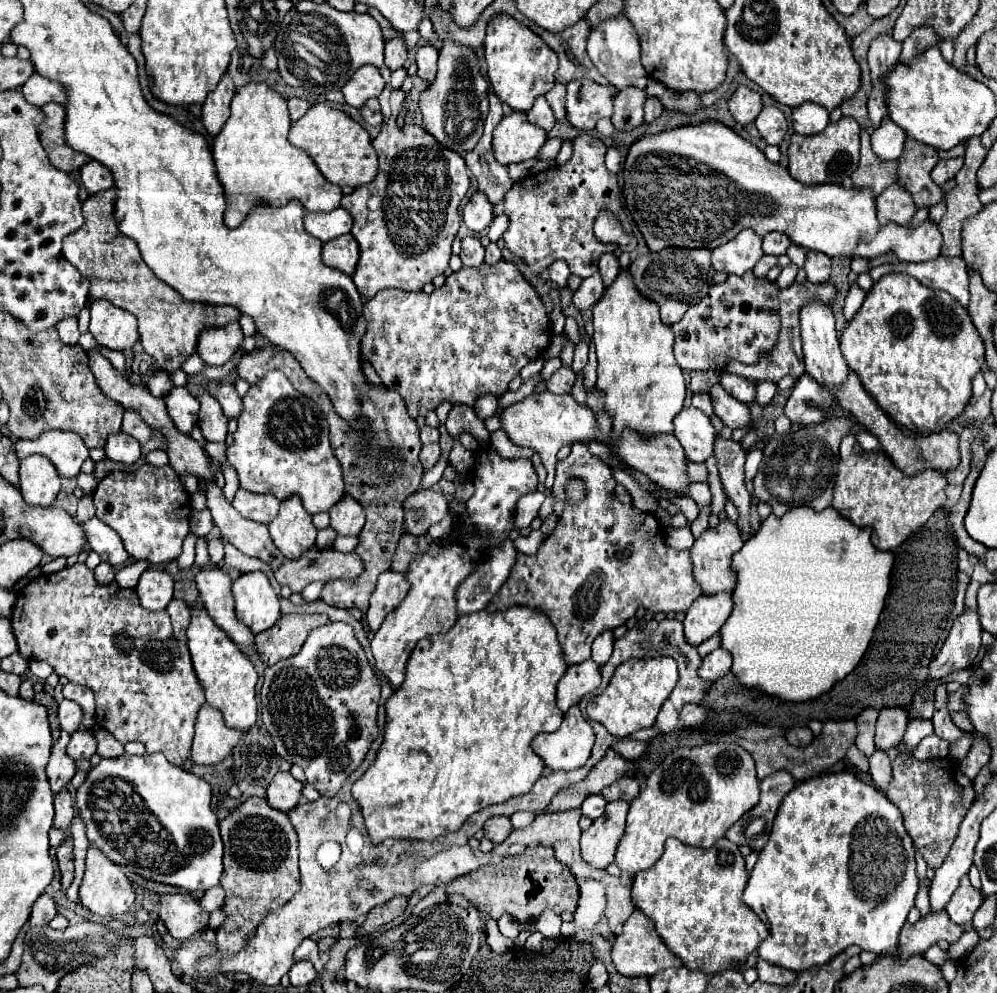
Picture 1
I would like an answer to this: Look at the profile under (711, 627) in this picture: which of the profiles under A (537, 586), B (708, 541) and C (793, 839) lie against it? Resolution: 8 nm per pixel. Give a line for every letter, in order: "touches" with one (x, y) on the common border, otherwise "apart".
A: touches (692, 602)
B: touches (716, 594)
C: apart

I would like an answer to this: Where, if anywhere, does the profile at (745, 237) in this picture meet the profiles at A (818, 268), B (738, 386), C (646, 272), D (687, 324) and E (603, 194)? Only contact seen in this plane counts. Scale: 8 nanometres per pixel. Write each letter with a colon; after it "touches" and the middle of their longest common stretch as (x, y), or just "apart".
A: apart
B: apart
C: touches (710, 258)
D: touches (740, 275)
E: apart

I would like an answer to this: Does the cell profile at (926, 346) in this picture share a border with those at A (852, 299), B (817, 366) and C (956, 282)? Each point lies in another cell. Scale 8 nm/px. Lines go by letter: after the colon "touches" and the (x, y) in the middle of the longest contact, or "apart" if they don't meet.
A: touches (859, 309)
B: touches (843, 355)
C: touches (924, 285)

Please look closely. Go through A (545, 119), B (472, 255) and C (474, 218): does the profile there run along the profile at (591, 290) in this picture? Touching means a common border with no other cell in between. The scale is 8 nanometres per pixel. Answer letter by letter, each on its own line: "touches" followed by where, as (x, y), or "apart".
A: apart
B: apart
C: apart

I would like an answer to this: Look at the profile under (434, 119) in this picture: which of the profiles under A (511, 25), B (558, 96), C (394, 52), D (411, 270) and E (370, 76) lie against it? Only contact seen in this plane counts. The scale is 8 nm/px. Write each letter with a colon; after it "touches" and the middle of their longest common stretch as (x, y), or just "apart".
A: touches (485, 75)
B: apart
C: apart
D: touches (439, 141)
E: apart

